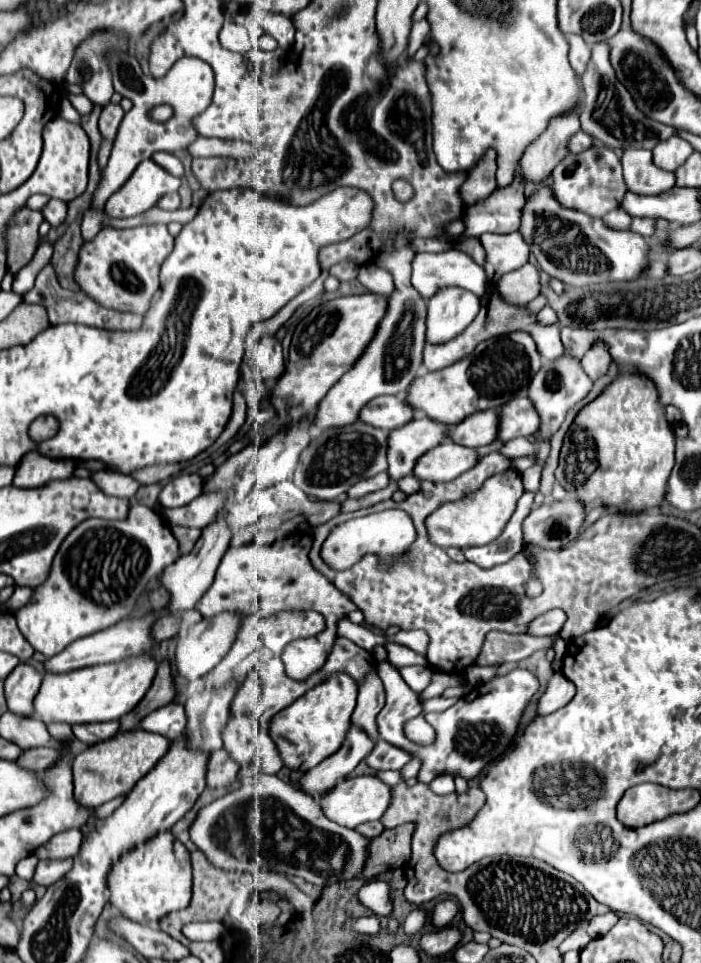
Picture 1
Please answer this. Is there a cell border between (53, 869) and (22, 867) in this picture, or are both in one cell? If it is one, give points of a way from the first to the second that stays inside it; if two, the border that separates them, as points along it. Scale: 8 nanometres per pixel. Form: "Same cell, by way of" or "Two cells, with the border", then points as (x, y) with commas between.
Two cells, with the border (31, 882), (33, 876), (35, 875), (35, 870), (37, 869), (38, 863), (40, 861)

